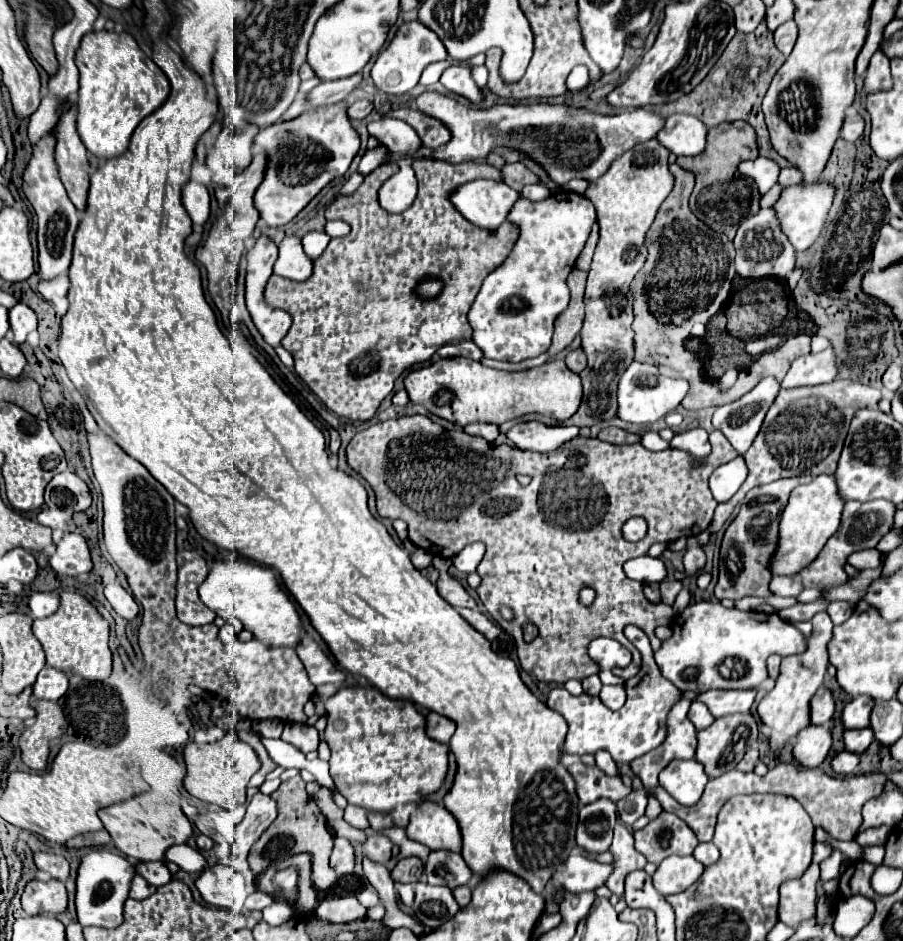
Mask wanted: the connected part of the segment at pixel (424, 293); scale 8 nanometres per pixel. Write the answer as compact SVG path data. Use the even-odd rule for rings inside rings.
M429 279L429 281L423 281L421 285L419 285L419 295L421 297L425 297L425 299L429 299L429 297L435 297L439 291L441 291L441 281L439 279Z

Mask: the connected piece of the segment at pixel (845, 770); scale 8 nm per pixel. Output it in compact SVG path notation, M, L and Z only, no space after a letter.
M843 751L833 759L833 771L839 775L855 773L857 767L859 767L859 755L855 755L851 751Z

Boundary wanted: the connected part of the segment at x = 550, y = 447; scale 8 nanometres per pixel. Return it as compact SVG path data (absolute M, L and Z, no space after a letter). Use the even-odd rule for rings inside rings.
M525 421L511 427L505 435L515 443L515 447L525 451L551 453L563 445L563 425L549 427L539 421Z

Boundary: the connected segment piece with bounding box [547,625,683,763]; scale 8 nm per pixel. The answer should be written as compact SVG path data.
M635 625L625 627L625 635L641 651L643 665L641 671L627 681L627 703L619 711L609 711L599 697L591 697L587 693L573 697L563 687L555 687L549 691L547 705L559 715L563 715L569 725L563 753L595 755L599 749L605 749L613 755L615 763L631 763L633 759L657 749L665 741L669 707L673 707L673 703L677 703L683 697L683 691L673 687L673 683L669 683L661 675L657 663L653 661L653 649L649 645L649 637L639 627Z

